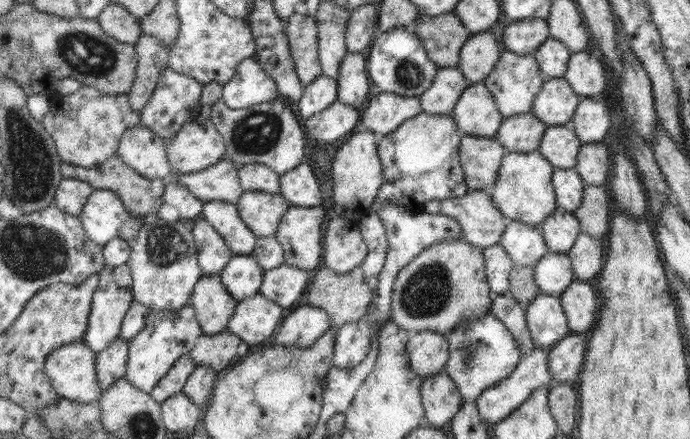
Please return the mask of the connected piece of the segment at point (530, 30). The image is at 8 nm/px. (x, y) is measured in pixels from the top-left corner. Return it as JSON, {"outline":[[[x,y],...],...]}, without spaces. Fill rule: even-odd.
{"outline":[[[526,18],[512,21],[506,26],[500,43],[504,50],[514,52],[514,54],[533,55],[550,36],[549,26],[545,20]]]}

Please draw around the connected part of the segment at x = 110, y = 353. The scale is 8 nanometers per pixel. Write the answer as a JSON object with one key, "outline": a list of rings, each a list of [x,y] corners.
{"outline":[[[118,337],[106,350],[96,353],[96,378],[102,391],[116,380],[125,378],[129,355],[129,341]]]}

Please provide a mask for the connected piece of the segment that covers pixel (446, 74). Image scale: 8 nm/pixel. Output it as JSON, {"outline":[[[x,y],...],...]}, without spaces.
{"outline":[[[439,68],[430,88],[419,96],[423,112],[450,117],[462,92],[470,84],[458,68]]]}

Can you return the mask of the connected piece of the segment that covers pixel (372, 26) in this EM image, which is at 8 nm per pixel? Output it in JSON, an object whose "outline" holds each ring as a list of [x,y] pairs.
{"outline":[[[362,4],[349,11],[349,19],[345,34],[345,43],[349,52],[367,53],[373,42],[373,37],[378,33],[378,10],[371,4]]]}

